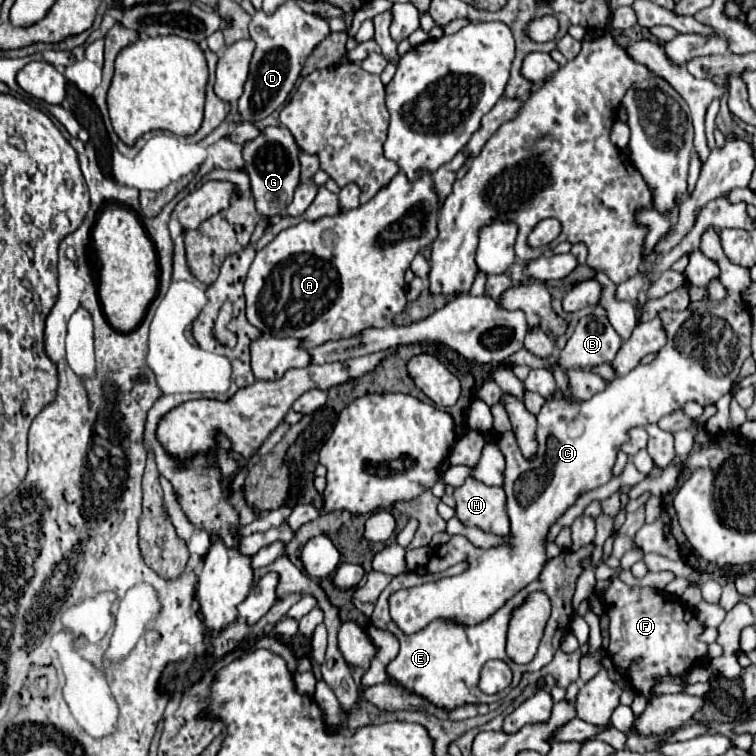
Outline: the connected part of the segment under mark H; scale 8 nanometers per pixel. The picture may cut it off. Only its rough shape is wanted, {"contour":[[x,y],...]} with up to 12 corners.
{"contour":[[466,479],[454,489],[456,517],[466,527],[510,535],[506,495]]}

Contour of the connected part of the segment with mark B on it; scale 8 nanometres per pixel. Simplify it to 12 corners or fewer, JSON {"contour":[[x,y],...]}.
{"contour":[[586,315],[558,353],[560,369],[612,363],[620,335],[608,317]]}

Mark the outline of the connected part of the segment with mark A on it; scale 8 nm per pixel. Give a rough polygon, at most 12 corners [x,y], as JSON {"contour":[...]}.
{"contour":[[430,175],[280,231],[244,283],[262,335],[388,327],[436,237]]}

